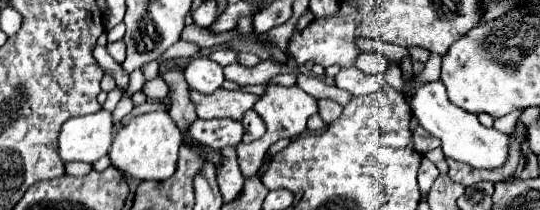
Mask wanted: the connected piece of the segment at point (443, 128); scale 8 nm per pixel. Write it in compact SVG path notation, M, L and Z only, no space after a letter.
M411 75L411 77L403 79L403 93L411 97L409 107L413 109L413 115L419 119L421 127L441 139L445 157L467 163L477 169L495 169L505 163L507 149L509 149L509 135L499 133L493 127L491 129L483 127L475 115L465 113L461 107L453 105L449 101L449 97L445 93L445 85L441 81L421 83L419 87L415 87L415 75Z

